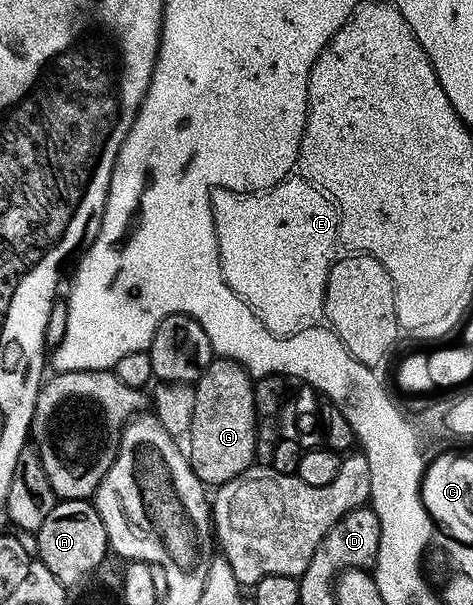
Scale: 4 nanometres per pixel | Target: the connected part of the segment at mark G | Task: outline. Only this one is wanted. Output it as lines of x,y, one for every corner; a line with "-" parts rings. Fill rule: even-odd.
212,358
211,364
203,370
194,384
193,429
191,430
191,450
189,458
193,473
208,488
217,489
222,483
233,481
241,472
247,471
256,462
257,420
255,418
255,384
252,376
231,359

